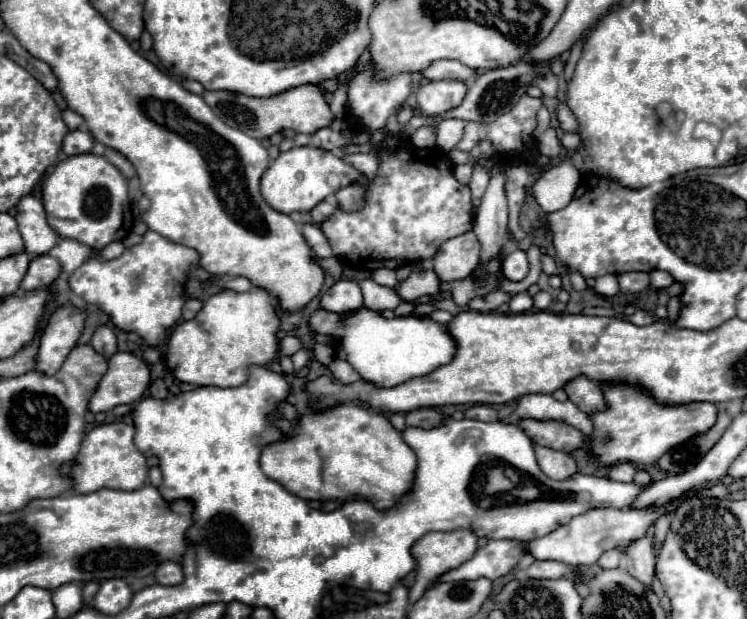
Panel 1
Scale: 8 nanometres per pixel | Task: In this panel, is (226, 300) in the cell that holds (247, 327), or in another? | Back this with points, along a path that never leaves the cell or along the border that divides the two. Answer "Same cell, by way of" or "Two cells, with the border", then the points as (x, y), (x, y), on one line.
Same cell, by way of (227, 318)

